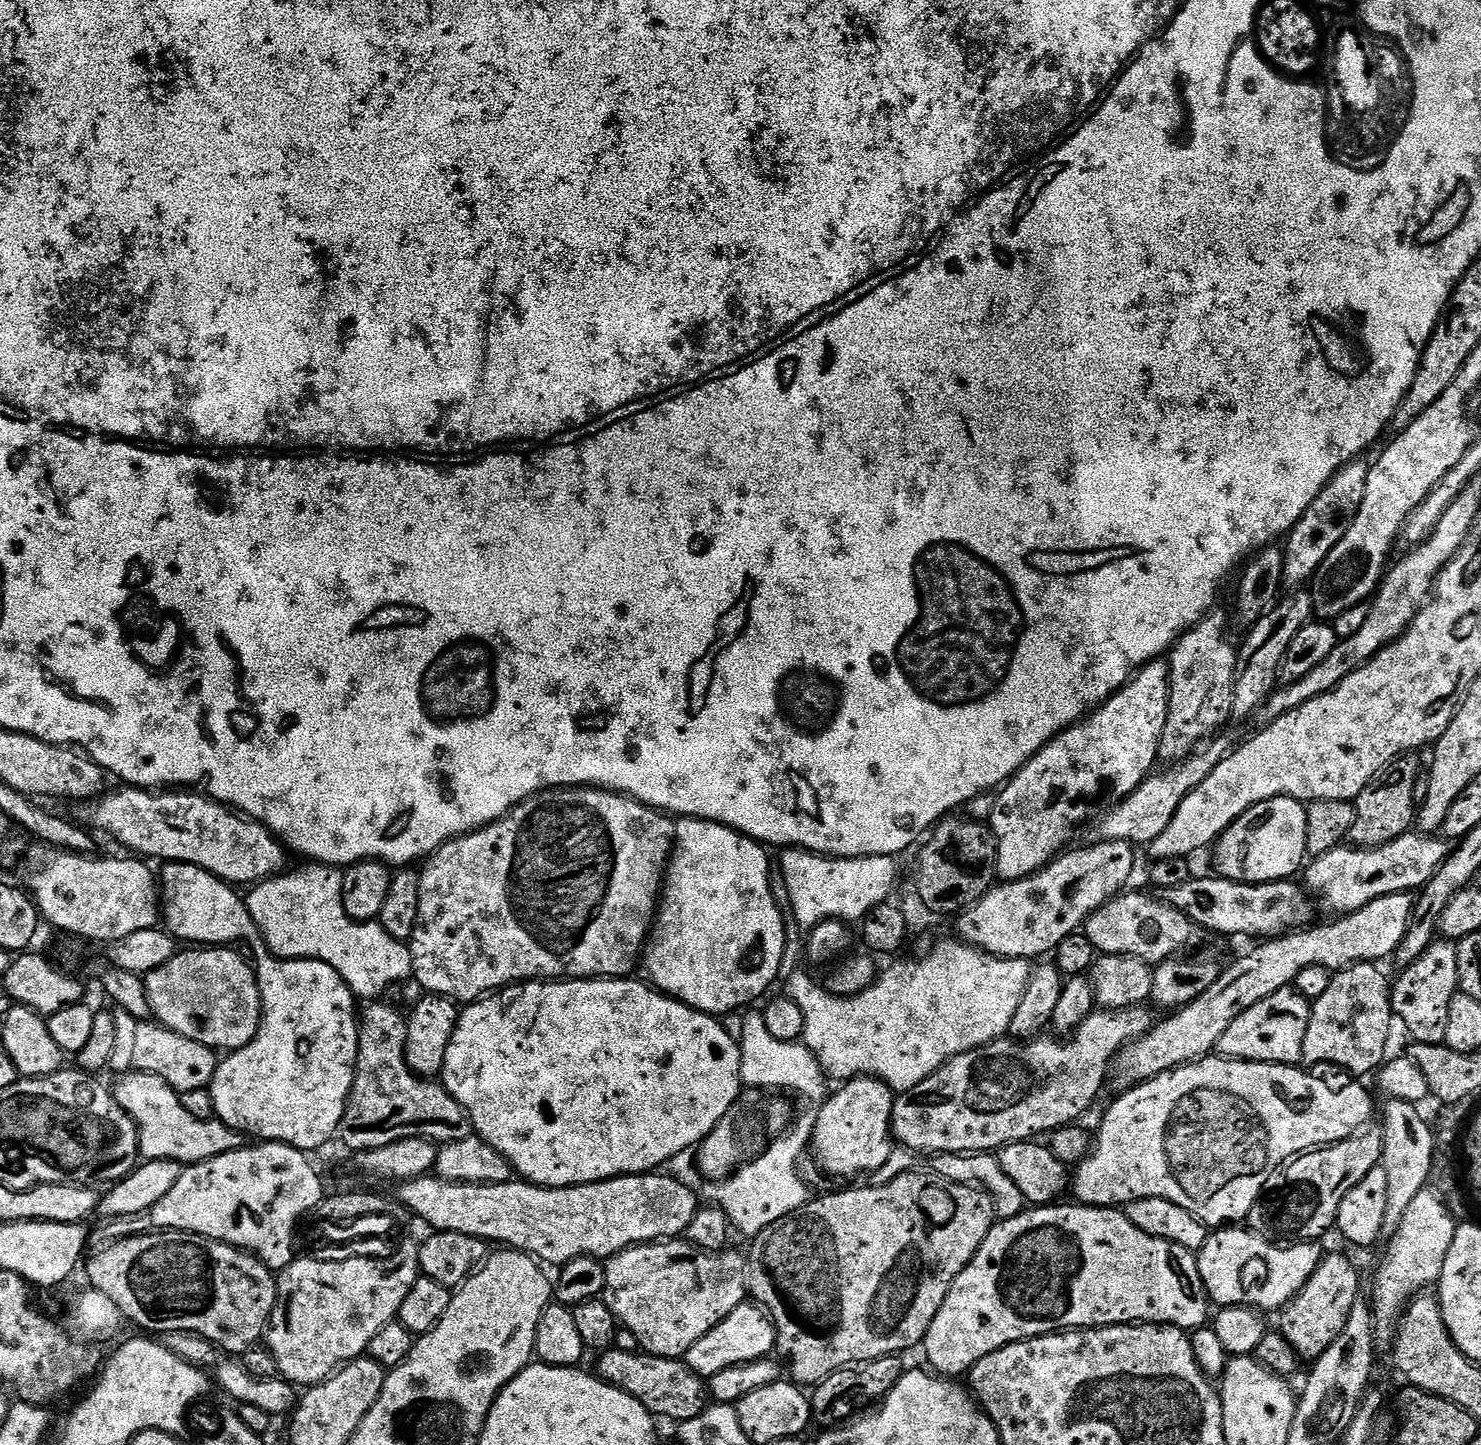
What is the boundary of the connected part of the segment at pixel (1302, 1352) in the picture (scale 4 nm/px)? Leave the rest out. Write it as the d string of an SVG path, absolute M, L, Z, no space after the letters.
M1332 1252L1321 1259L1320 1264L1310 1274L1306 1286L1298 1290L1298 1294L1279 1313L1278 1331L1294 1346L1294 1350L1304 1362L1315 1362L1330 1345L1342 1334L1342 1326L1346 1326L1346 1318L1350 1318L1350 1310L1354 1310L1354 1302L1361 1299L1360 1272L1352 1265L1348 1256L1340 1252Z

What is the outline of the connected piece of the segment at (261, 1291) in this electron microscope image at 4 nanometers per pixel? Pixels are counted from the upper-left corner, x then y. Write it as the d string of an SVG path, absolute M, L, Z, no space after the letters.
M148 1230L143 1234L133 1234L126 1236L122 1240L113 1240L105 1243L105 1248L101 1252L96 1252L92 1256L92 1261L88 1264L88 1284L98 1289L116 1306L120 1308L125 1319L137 1324L140 1328L145 1328L145 1333L156 1334L152 1332L161 1332L167 1334L170 1332L193 1332L194 1335L202 1337L203 1340L209 1340L215 1344L219 1351L225 1354L243 1354L249 1352L261 1343L266 1329L272 1319L272 1311L276 1305L276 1281L273 1269L268 1268L263 1262L257 1260L250 1252L244 1251L243 1248L236 1248L232 1244L219 1244L216 1240L211 1240L205 1236L199 1236L193 1232L169 1232L167 1230Z

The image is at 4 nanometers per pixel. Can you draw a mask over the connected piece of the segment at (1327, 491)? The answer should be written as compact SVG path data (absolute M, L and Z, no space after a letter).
M1357 458L1337 470L1334 478L1326 482L1322 494L1318 494L1318 498L1314 498L1314 502L1306 506L1306 514L1302 514L1302 518L1298 518L1292 531L1287 533L1282 544L1284 549L1282 578L1285 589L1303 589L1322 566L1326 554L1330 554L1330 550L1334 550L1334 546L1342 542L1342 534L1346 534L1350 522L1354 522L1354 514L1358 514L1358 506L1362 506L1362 498L1366 498L1366 478L1369 467L1367 459Z

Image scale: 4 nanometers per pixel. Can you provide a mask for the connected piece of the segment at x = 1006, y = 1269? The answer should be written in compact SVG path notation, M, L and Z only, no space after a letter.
M1075 1203L1059 1206L1032 1206L1023 1212L1019 1212L1014 1218L1000 1220L993 1224L990 1234L982 1242L982 1246L976 1251L973 1258L954 1278L950 1290L946 1294L946 1302L934 1314L934 1322L930 1322L930 1330L924 1335L922 1352L928 1355L928 1360L933 1364L939 1375L945 1378L960 1378L960 1375L971 1373L972 1367L986 1354L994 1354L994 1350L1002 1350L1008 1344L1016 1344L1019 1340L1033 1340L1036 1336L1051 1336L1053 1332L1065 1330L1083 1330L1086 1328L1106 1328L1109 1324L1134 1324L1143 1322L1146 1324L1172 1324L1176 1328L1195 1330L1203 1328L1210 1320L1210 1301L1208 1292L1204 1289L1202 1274L1198 1270L1196 1261L1197 1253L1189 1248L1183 1248L1177 1244L1171 1244L1168 1240L1154 1238L1146 1234L1146 1230L1138 1230L1134 1222L1128 1220L1123 1211L1116 1208L1093 1208L1091 1206L1077 1206Z

